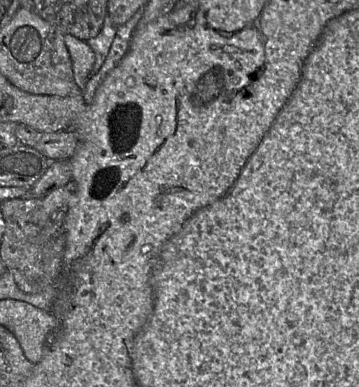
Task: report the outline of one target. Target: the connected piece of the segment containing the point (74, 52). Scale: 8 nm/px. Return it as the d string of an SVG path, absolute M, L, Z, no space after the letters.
M65 34L64 42L72 61L74 81L82 91L90 78L95 63L95 53L86 41L71 34Z

